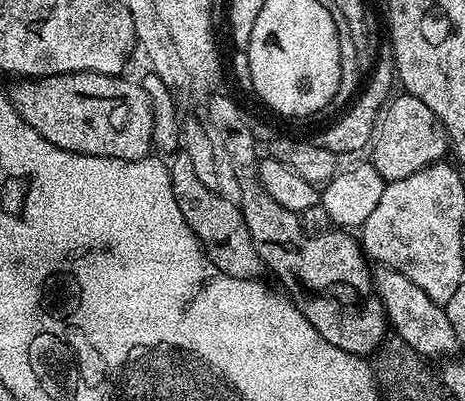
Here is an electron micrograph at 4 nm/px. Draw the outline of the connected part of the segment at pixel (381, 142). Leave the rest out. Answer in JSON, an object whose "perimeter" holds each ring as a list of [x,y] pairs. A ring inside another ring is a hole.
{"perimeter":[[[397,94],[379,109],[369,147],[370,164],[381,172],[384,183],[405,180],[405,176],[413,176],[413,172],[421,172],[421,168],[444,161],[449,154],[447,130],[433,108],[414,94]]]}

